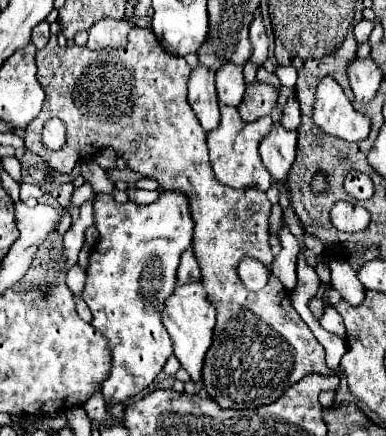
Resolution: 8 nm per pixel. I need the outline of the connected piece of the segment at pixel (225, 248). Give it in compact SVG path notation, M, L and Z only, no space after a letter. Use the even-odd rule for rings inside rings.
M135 27L129 31L125 47L117 47L117 49L109 47L103 51L91 51L87 47L77 47L77 45L61 47L57 43L57 35L51 35L47 47L37 51L35 65L37 65L37 79L45 89L47 97L39 117L27 127L25 147L35 155L39 155L53 171L67 175L81 159L97 155L101 149L111 147L117 151L117 155L125 159L129 169L141 173L143 177L155 179L163 189L187 191L187 197L191 201L193 221L195 221L193 251L201 267L201 283L207 291L211 305L217 309L213 343L205 353L205 361L203 361L203 385L207 397L213 399L221 409L255 409L277 401L293 383L297 383L309 373L317 371L323 375L335 375L325 365L325 349L319 345L311 329L293 309L287 289L281 285L281 281L275 275L271 275L269 285L259 293L251 293L243 289L243 283L237 279L239 275L235 273L235 269L243 257L255 257L263 261L263 265L271 267L273 253L267 243L269 239L267 219L269 219L271 203L267 201L265 191L261 189L231 189L215 181L215 175L211 173L211 165L209 165L207 143L205 143L207 135L199 125L195 113L191 113L191 107L187 103L187 81L191 69L185 63L185 59L171 57L169 53L165 53L159 41L155 41L151 29ZM51 117L59 117L67 125L67 143L61 151L49 151L41 143L43 123Z

